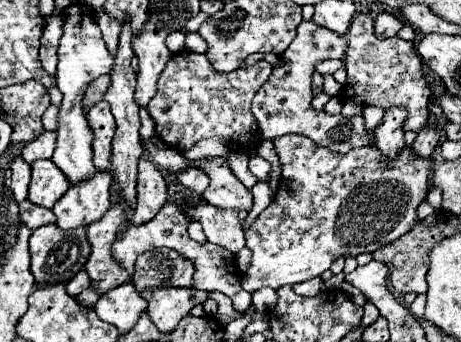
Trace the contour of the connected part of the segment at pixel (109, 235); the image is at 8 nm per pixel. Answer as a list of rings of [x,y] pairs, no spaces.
[[[111,186],[111,208],[109,208],[109,212],[105,212],[103,218],[99,218],[97,222],[93,222],[87,228],[87,236],[89,236],[89,242],[91,242],[91,256],[85,264],[85,270],[89,270],[87,274],[91,278],[91,284],[97,286],[99,294],[105,294],[105,290],[111,290],[111,288],[129,280],[129,272],[121,264],[117,264],[117,260],[113,260],[113,256],[111,256],[111,244],[117,236],[117,230],[127,220],[127,212],[133,212],[133,206],[127,204],[125,196],[119,190],[121,190],[119,186]]]

